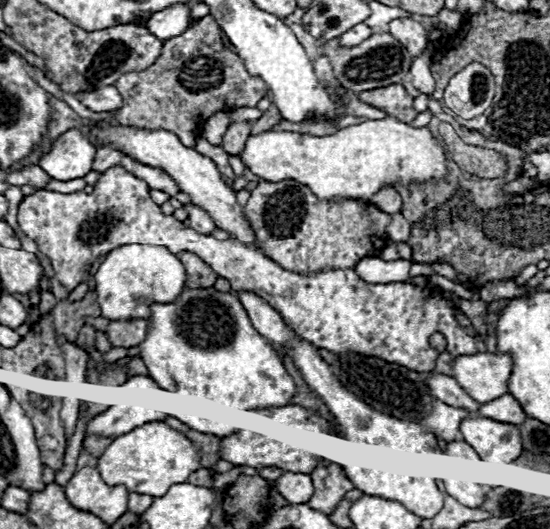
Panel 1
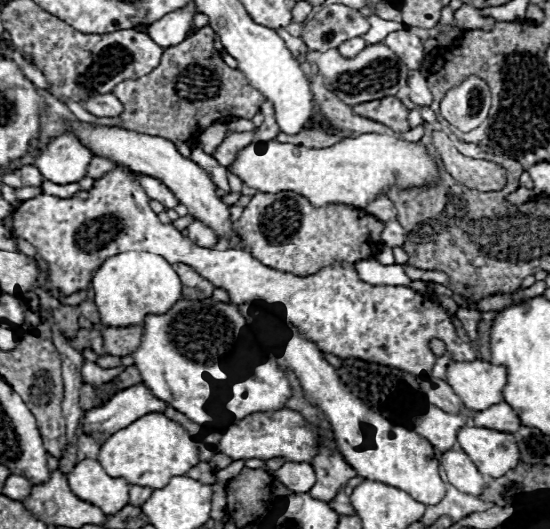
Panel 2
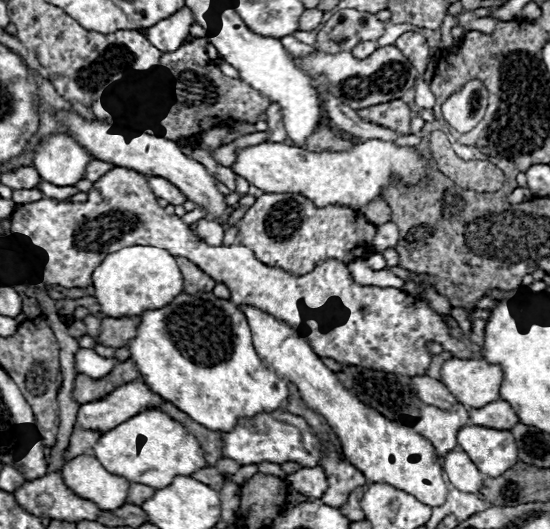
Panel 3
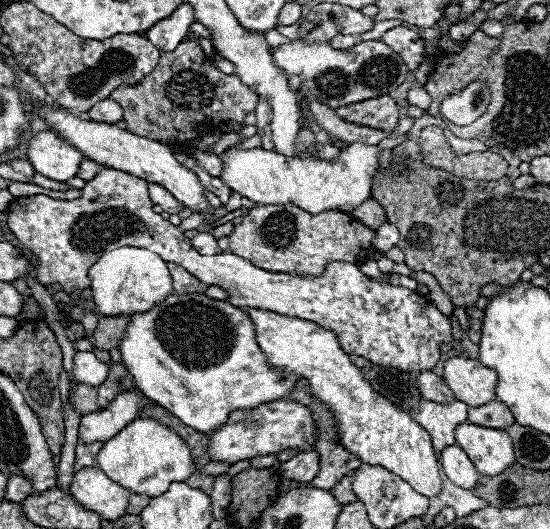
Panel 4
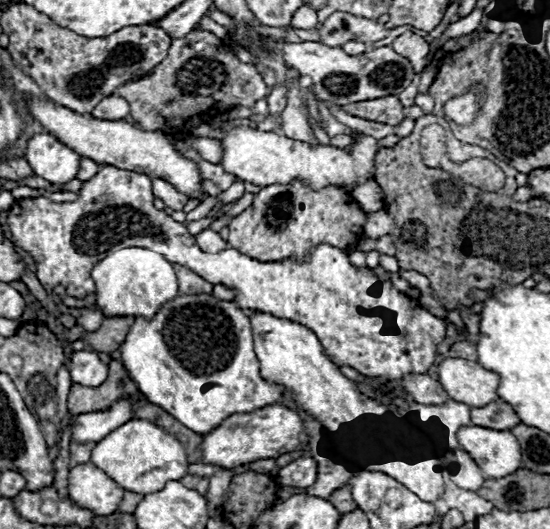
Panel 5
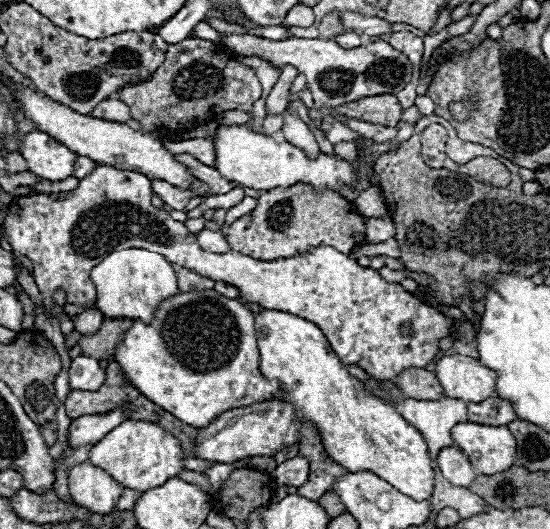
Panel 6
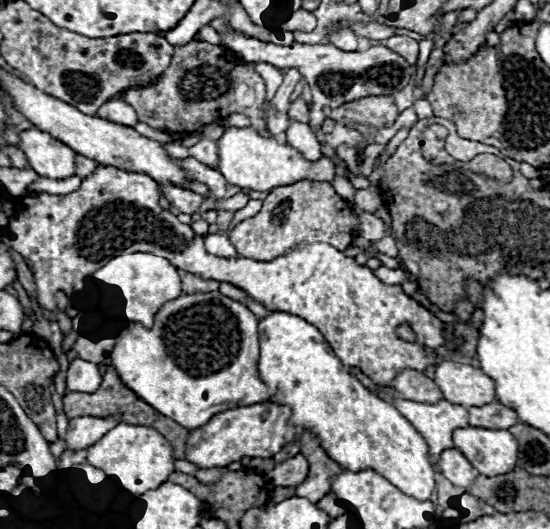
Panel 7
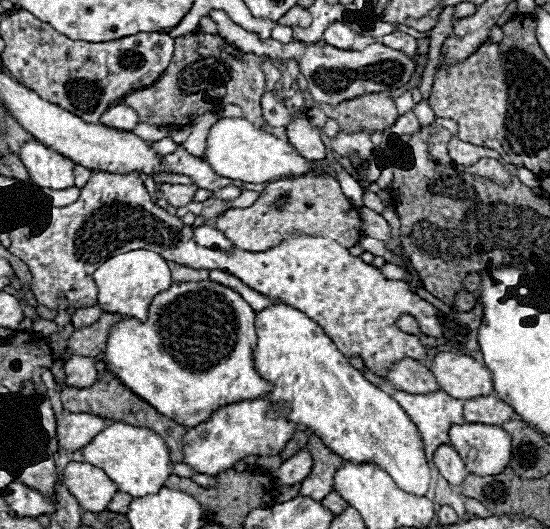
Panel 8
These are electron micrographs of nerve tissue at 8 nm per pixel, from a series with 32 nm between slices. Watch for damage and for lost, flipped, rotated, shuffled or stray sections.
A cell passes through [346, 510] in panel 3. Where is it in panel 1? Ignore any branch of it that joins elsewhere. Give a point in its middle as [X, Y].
[340, 517]

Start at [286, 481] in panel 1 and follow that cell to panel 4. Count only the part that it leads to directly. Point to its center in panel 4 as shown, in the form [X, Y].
[304, 467]

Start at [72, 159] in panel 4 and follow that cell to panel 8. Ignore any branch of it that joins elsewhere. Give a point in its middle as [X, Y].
[49, 170]

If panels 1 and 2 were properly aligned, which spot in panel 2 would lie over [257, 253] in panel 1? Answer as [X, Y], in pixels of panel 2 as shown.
[254, 263]

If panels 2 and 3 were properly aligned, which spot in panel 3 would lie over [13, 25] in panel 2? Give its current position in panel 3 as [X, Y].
[19, 15]

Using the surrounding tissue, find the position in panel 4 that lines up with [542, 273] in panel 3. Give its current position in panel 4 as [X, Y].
[539, 267]

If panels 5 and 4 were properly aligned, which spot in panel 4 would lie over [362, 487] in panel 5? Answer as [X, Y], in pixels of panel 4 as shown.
[360, 478]

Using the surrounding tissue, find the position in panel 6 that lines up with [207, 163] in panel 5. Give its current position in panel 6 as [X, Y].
[205, 166]

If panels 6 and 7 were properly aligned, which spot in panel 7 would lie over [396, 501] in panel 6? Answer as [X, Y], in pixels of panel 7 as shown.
[400, 502]

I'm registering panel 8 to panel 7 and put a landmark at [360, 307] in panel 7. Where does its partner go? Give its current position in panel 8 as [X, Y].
[363, 302]

